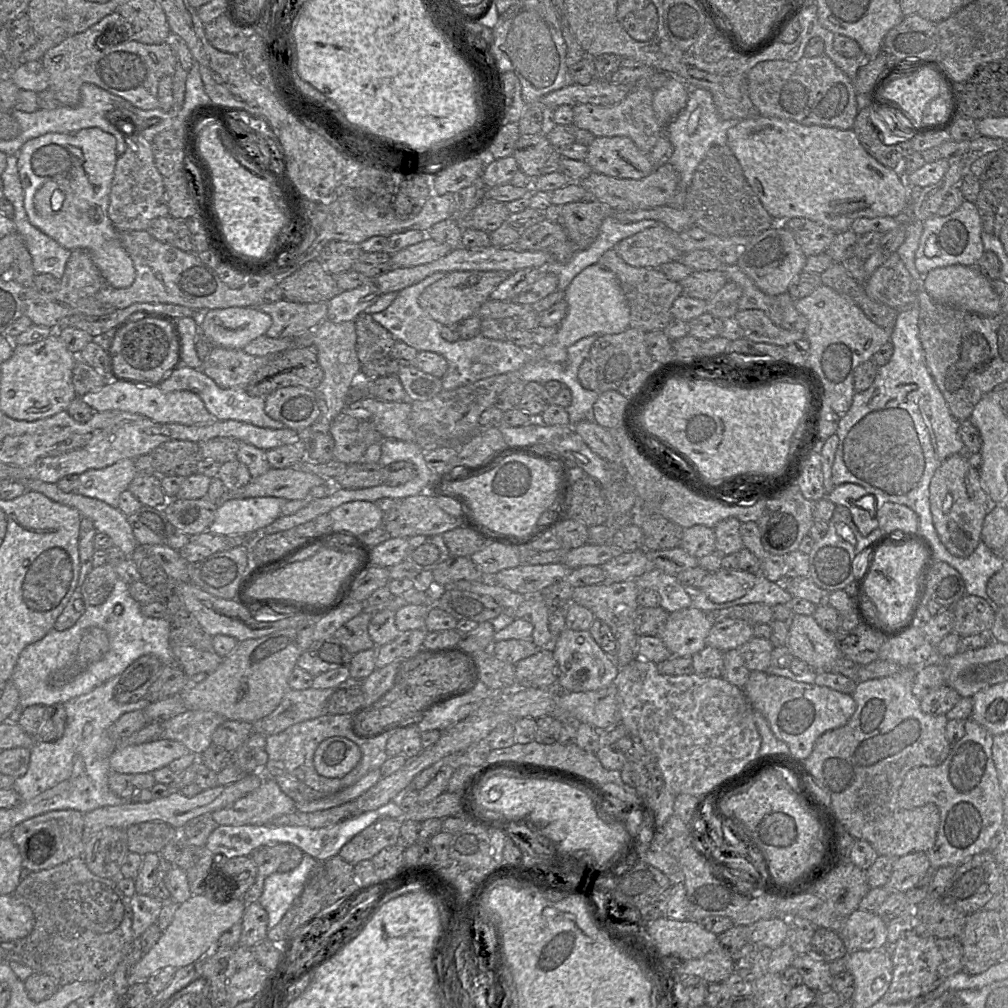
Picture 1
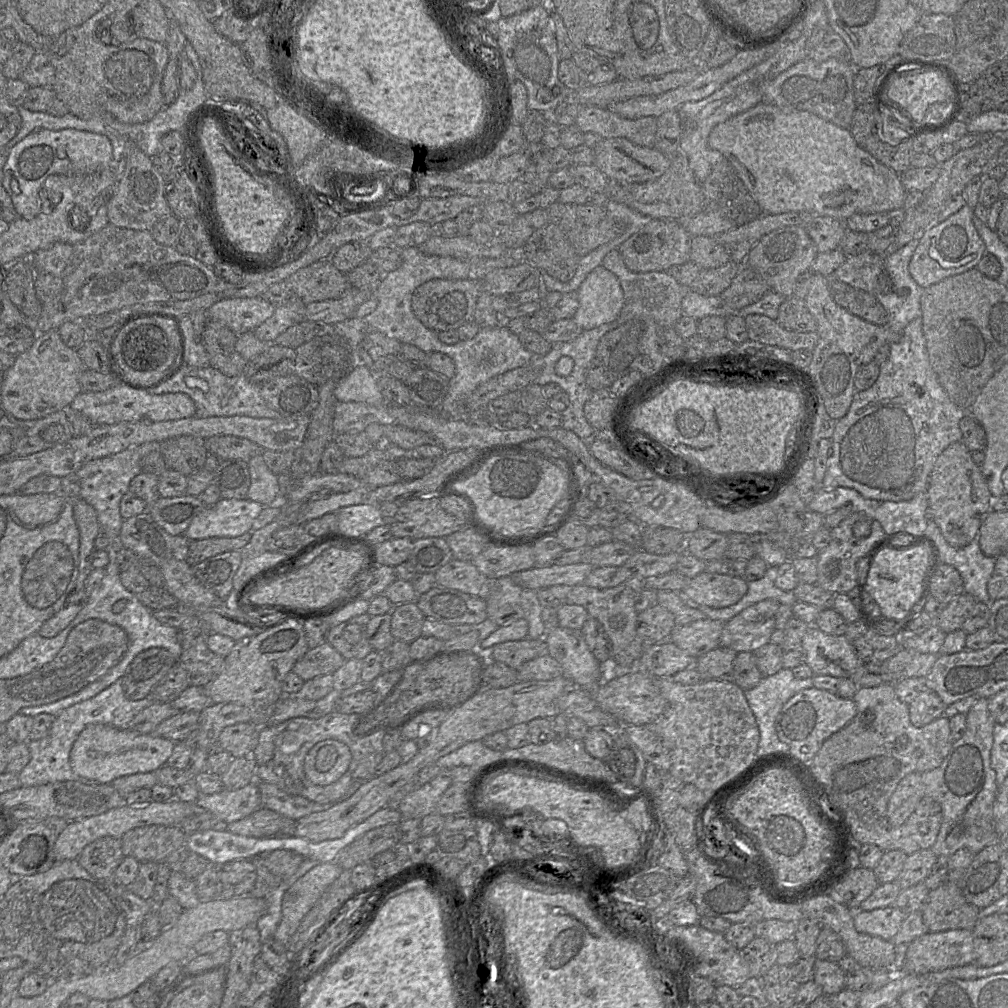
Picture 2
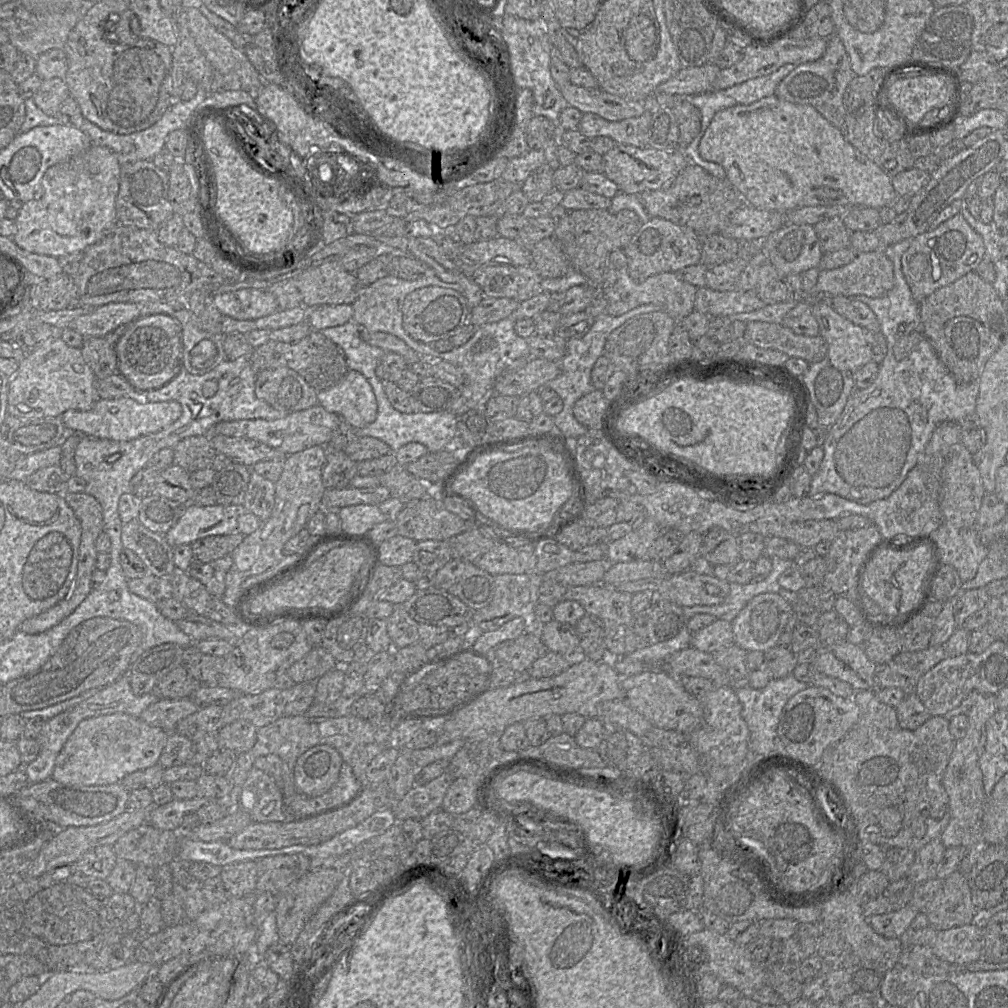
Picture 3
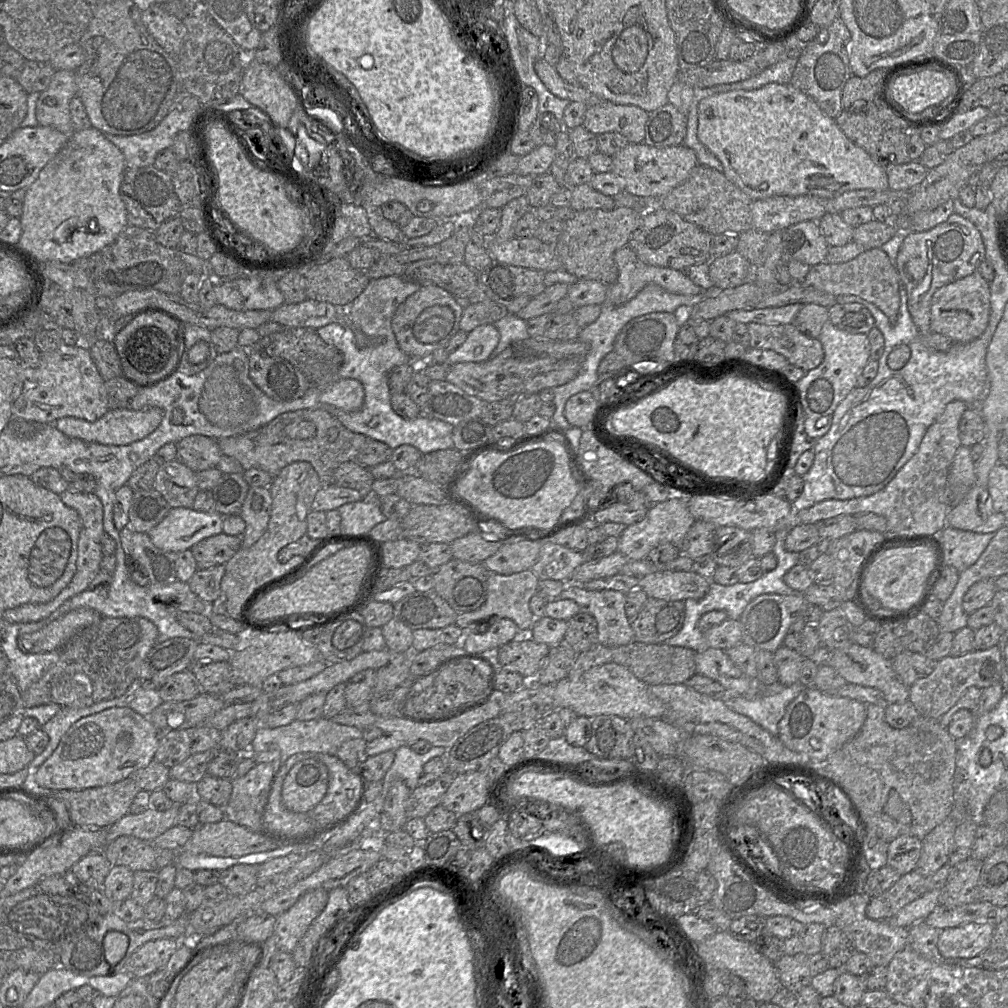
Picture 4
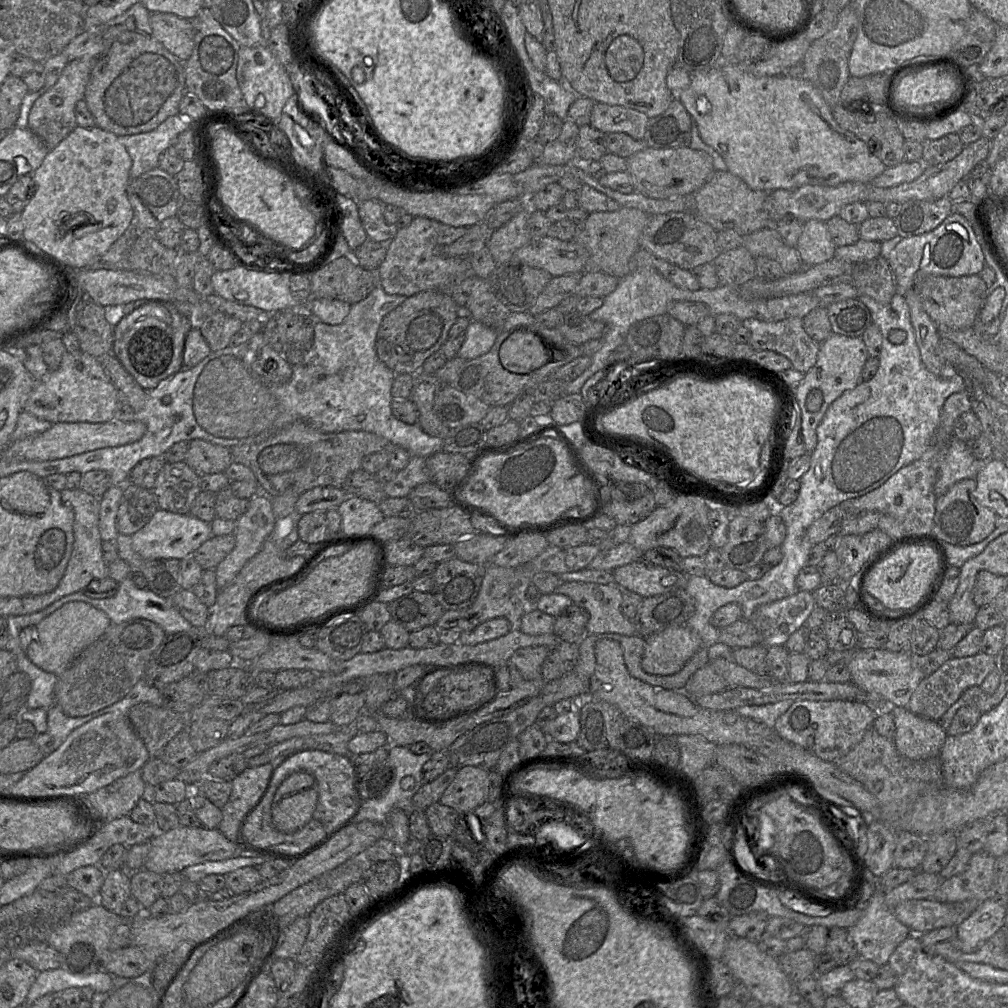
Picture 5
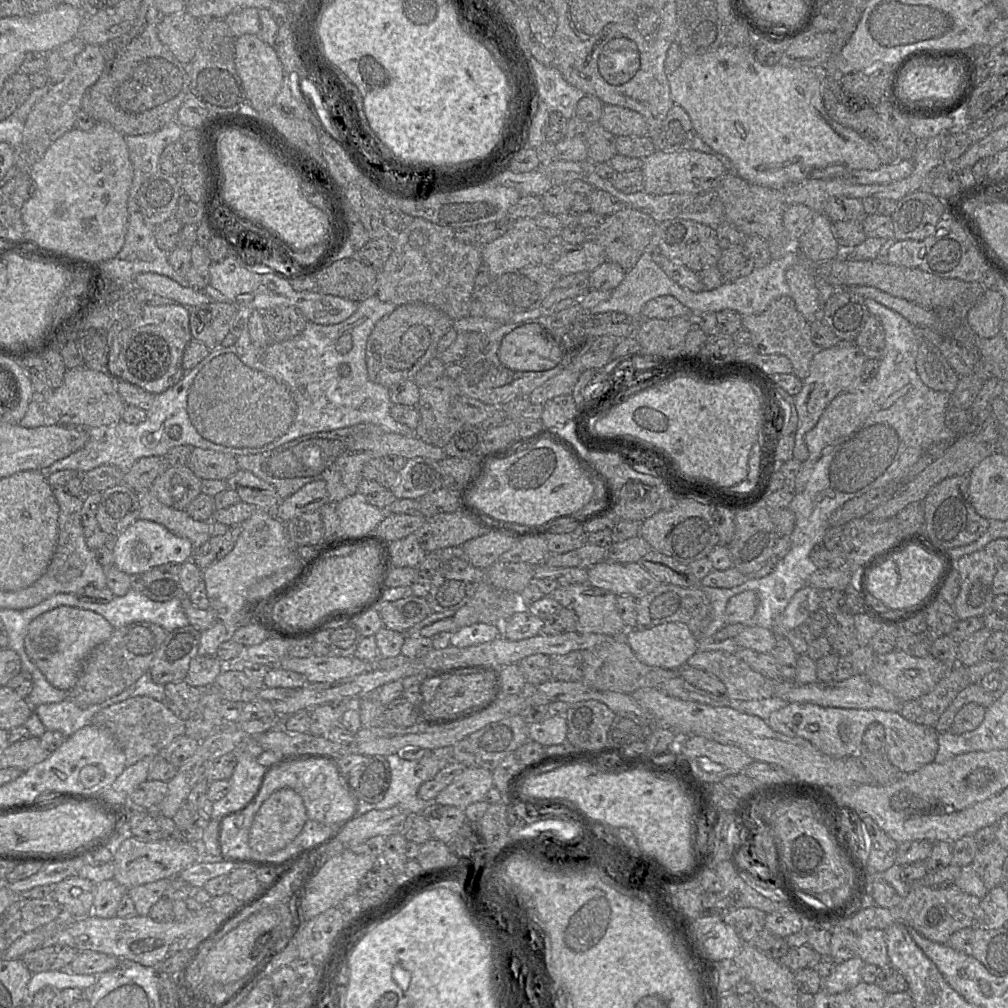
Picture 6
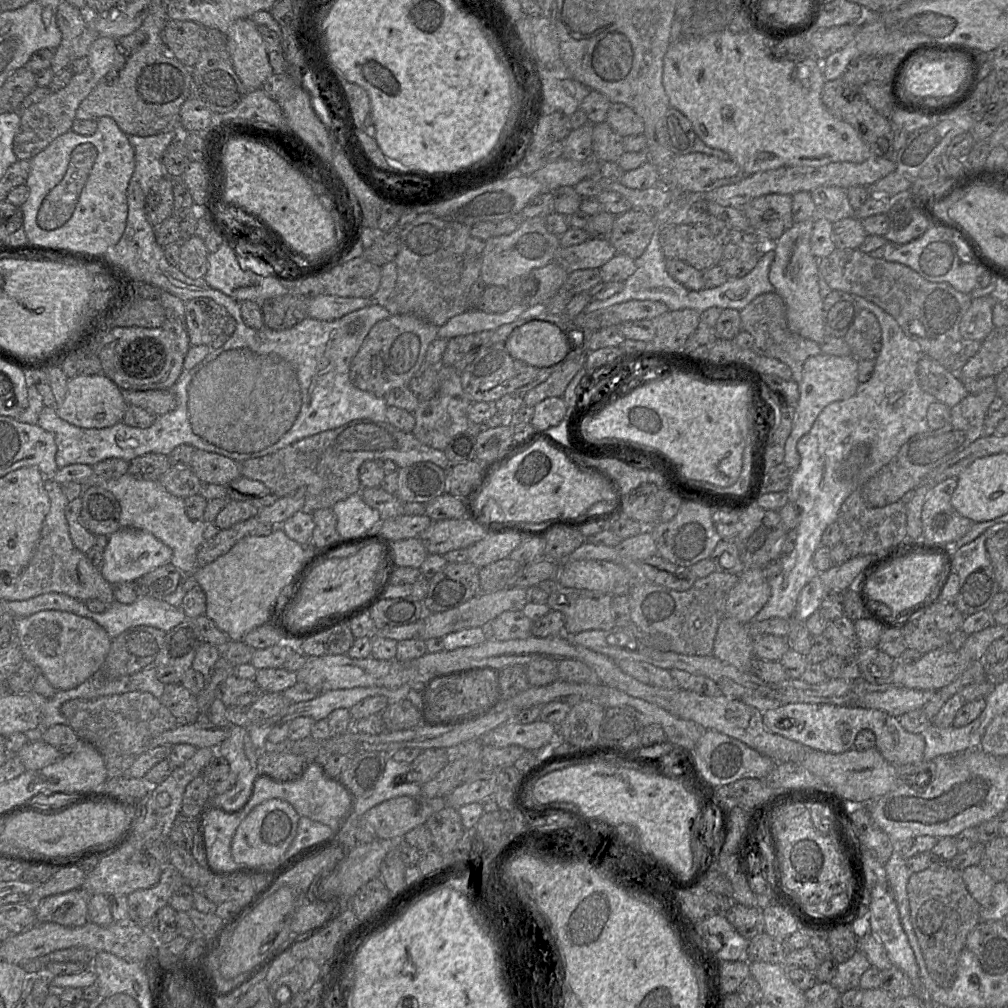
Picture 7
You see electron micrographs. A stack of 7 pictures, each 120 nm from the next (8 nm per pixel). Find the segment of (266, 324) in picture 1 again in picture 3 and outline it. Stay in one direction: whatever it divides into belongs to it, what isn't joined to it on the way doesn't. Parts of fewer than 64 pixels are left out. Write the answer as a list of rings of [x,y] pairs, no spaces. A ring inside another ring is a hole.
[[[253,288],[215,295],[213,303],[222,315],[237,320],[254,320],[278,310],[277,299],[273,294]]]

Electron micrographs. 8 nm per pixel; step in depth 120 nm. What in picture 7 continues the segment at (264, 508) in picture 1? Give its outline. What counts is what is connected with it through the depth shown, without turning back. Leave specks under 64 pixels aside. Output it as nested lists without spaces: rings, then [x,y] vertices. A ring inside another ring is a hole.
[[[119,529],[110,535],[108,545],[103,550],[102,576],[110,584],[132,582],[162,565],[171,563],[172,549],[149,532],[135,529]]]

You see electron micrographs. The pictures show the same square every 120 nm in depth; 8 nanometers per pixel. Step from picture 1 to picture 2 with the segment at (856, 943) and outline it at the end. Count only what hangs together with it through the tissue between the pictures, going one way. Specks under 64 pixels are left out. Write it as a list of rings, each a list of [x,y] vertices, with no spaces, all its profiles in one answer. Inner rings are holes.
[[[895,906],[872,911],[854,911],[854,926],[858,932],[892,940],[908,913]]]

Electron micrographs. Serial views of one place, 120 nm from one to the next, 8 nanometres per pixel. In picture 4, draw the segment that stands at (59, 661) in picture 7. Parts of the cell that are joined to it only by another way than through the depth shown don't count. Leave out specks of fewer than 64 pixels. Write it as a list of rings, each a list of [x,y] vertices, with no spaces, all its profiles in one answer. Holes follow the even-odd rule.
[[[90,608],[71,611],[44,628],[19,637],[19,648],[27,653],[58,651],[79,631],[96,624],[99,614]]]

